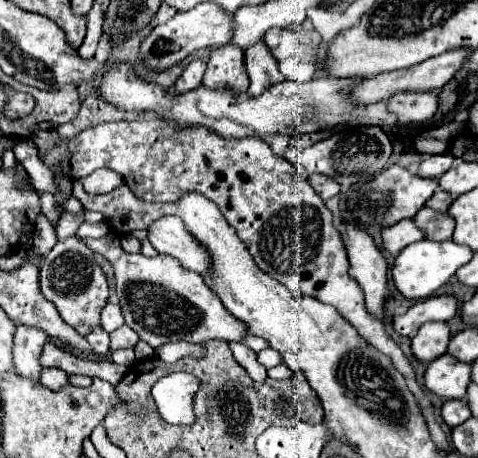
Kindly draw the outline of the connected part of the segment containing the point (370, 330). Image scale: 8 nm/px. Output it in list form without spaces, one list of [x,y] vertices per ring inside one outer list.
[[[152,117],[152,119],[140,119],[140,121],[100,123],[100,125],[94,125],[86,131],[74,135],[72,139],[62,139],[58,145],[54,145],[54,149],[48,149],[46,153],[38,153],[38,155],[46,167],[58,165],[60,173],[68,179],[82,179],[100,167],[108,167],[124,177],[124,183],[132,189],[132,193],[138,199],[148,201],[148,203],[156,203],[156,201],[174,203],[186,191],[196,191],[196,193],[204,195],[206,199],[214,201],[218,205],[218,209],[222,211],[222,215],[226,217],[226,221],[236,229],[238,237],[250,249],[256,265],[262,271],[266,271],[270,277],[274,277],[276,281],[288,285],[290,289],[296,281],[298,289],[304,295],[316,297],[318,301],[332,305],[346,321],[350,321],[356,327],[356,331],[372,347],[376,347],[378,351],[382,351],[384,355],[388,355],[392,359],[394,367],[404,375],[410,391],[418,399],[424,417],[432,419],[432,405],[426,399],[424,389],[416,383],[412,365],[408,363],[408,359],[404,357],[400,347],[386,335],[382,321],[366,309],[364,293],[362,293],[360,285],[348,275],[350,265],[348,265],[346,247],[342,243],[338,229],[332,225],[334,217],[332,217],[330,209],[324,205],[322,197],[310,187],[308,179],[304,179],[304,175],[300,175],[300,171],[288,159],[274,157],[272,149],[262,139],[248,137],[242,141],[228,141],[202,127],[174,131],[174,127],[170,123],[158,121]]]

